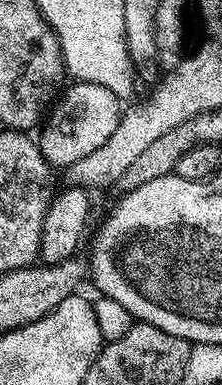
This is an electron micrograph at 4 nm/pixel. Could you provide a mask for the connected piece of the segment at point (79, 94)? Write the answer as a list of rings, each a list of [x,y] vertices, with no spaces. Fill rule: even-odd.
[[[70,83],[40,125],[39,143],[43,158],[51,166],[68,166],[79,162],[79,158],[87,158],[87,154],[97,154],[99,146],[103,146],[103,142],[115,134],[122,111],[122,101],[111,90],[98,84]]]

